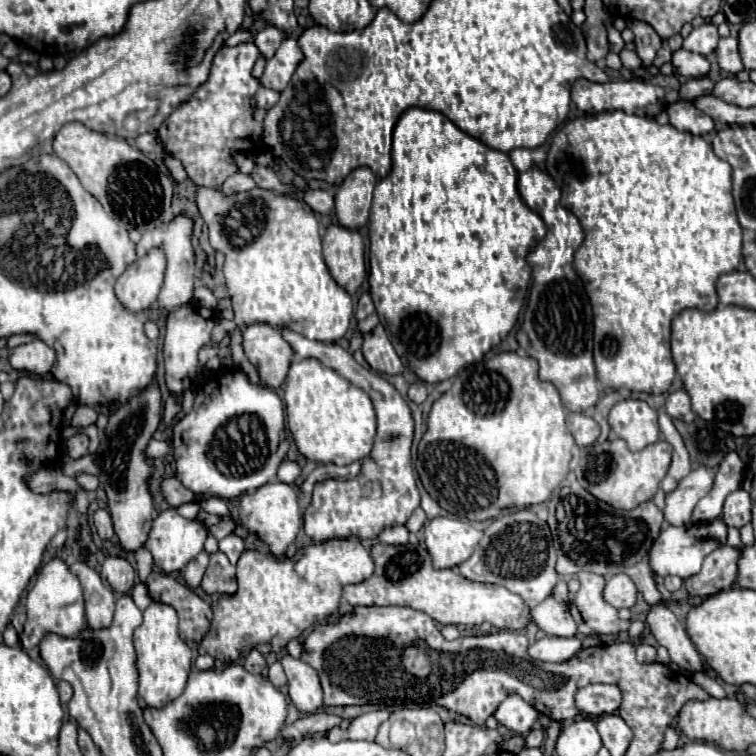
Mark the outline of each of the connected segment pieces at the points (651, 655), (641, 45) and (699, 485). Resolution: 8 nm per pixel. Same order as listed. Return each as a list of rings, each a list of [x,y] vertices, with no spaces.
[[[640,643],[640,645],[636,647],[636,659],[638,659],[640,663],[652,663],[652,661],[656,661],[656,647]]]
[[[628,21],[628,27],[634,33],[634,45],[636,55],[642,59],[642,67],[650,67],[654,63],[656,51],[662,47],[662,39],[656,35],[656,31],[642,21]]]
[[[702,465],[696,471],[692,471],[678,485],[676,491],[666,495],[664,517],[670,525],[688,525],[690,523],[692,509],[704,495],[710,493],[710,487],[714,487],[714,475],[716,475],[716,469]]]

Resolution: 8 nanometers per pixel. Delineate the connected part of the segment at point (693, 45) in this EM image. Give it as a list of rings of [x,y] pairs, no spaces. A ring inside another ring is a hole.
[[[704,23],[696,29],[692,29],[692,33],[684,39],[684,49],[692,51],[692,53],[700,53],[700,55],[710,55],[716,45],[718,45],[718,29],[714,23]]]

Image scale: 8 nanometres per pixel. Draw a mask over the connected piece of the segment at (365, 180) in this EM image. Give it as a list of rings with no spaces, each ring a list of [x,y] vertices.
[[[368,167],[354,169],[334,195],[336,217],[346,229],[360,229],[368,223],[372,191],[378,177]]]

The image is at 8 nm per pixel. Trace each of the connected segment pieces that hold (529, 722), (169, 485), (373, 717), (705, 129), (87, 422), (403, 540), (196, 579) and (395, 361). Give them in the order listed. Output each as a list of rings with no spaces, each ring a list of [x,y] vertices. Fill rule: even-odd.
[[[512,693],[500,703],[494,717],[508,729],[516,731],[518,735],[524,735],[532,729],[534,721],[538,719],[538,711],[530,703],[526,703],[520,695]]]
[[[166,477],[164,481],[162,481],[162,485],[160,485],[160,491],[162,491],[162,497],[166,499],[166,503],[170,505],[170,507],[180,507],[180,505],[184,505],[184,503],[190,503],[190,501],[200,501],[202,497],[200,495],[196,495],[196,493],[192,493],[190,489],[186,489],[176,477]]]
[[[372,711],[356,717],[350,727],[352,727],[352,739],[362,739],[362,741],[374,741],[376,731],[380,723],[386,721],[386,711]]]
[[[680,99],[668,105],[666,113],[670,117],[670,125],[674,125],[678,131],[688,131],[692,135],[706,135],[714,129],[714,121],[710,119],[710,115],[698,111],[698,107],[694,107],[694,103],[690,101]]]
[[[78,405],[74,417],[72,417],[72,425],[74,427],[90,427],[94,425],[98,419],[98,413],[92,409],[92,407],[86,407],[86,405]]]
[[[388,527],[380,533],[380,541],[388,545],[406,545],[408,543],[408,529],[406,527]]]
[[[202,551],[202,553],[200,553],[196,559],[192,559],[192,561],[186,565],[186,569],[182,571],[182,577],[184,577],[184,581],[188,583],[188,587],[194,589],[194,587],[200,585],[206,567],[208,567],[208,553]]]
[[[382,325],[374,327],[372,333],[364,335],[362,353],[364,353],[364,359],[368,361],[368,365],[382,375],[402,375],[404,373],[404,365],[402,365],[400,357],[396,355]]]

